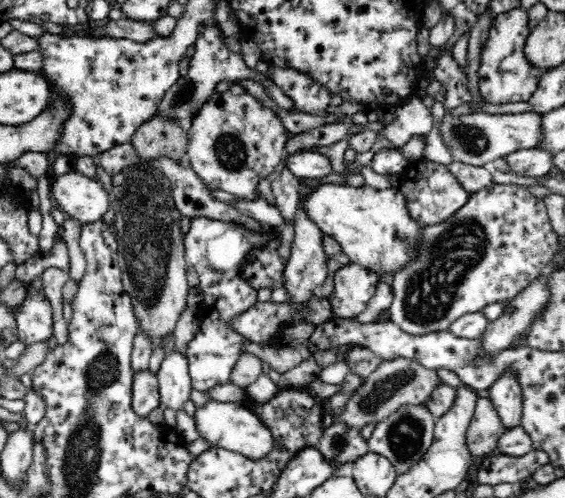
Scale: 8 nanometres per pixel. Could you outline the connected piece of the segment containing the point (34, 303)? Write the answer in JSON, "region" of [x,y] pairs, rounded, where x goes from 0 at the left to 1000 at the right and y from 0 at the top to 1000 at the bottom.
{"region":[[[48,578],[48,594],[30,620],[30,671],[53,697],[94,675],[94,622],[76,582]]]}

